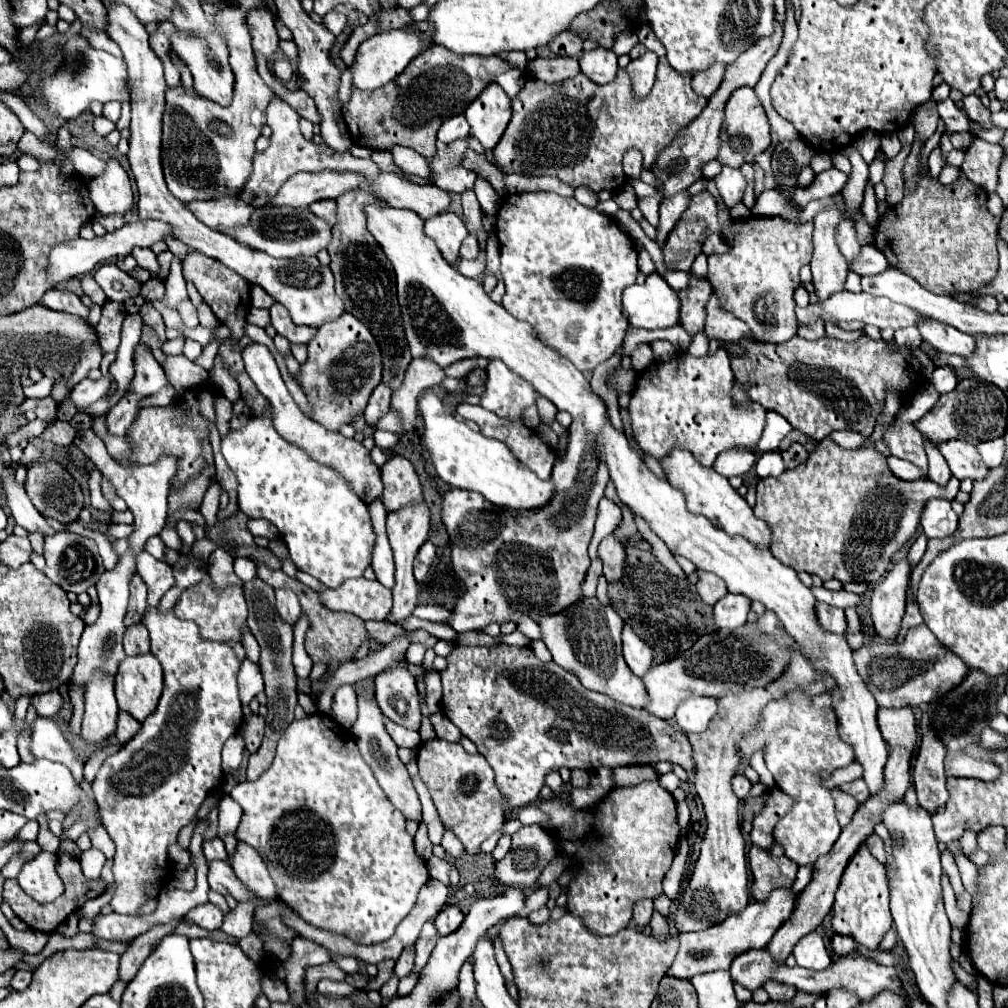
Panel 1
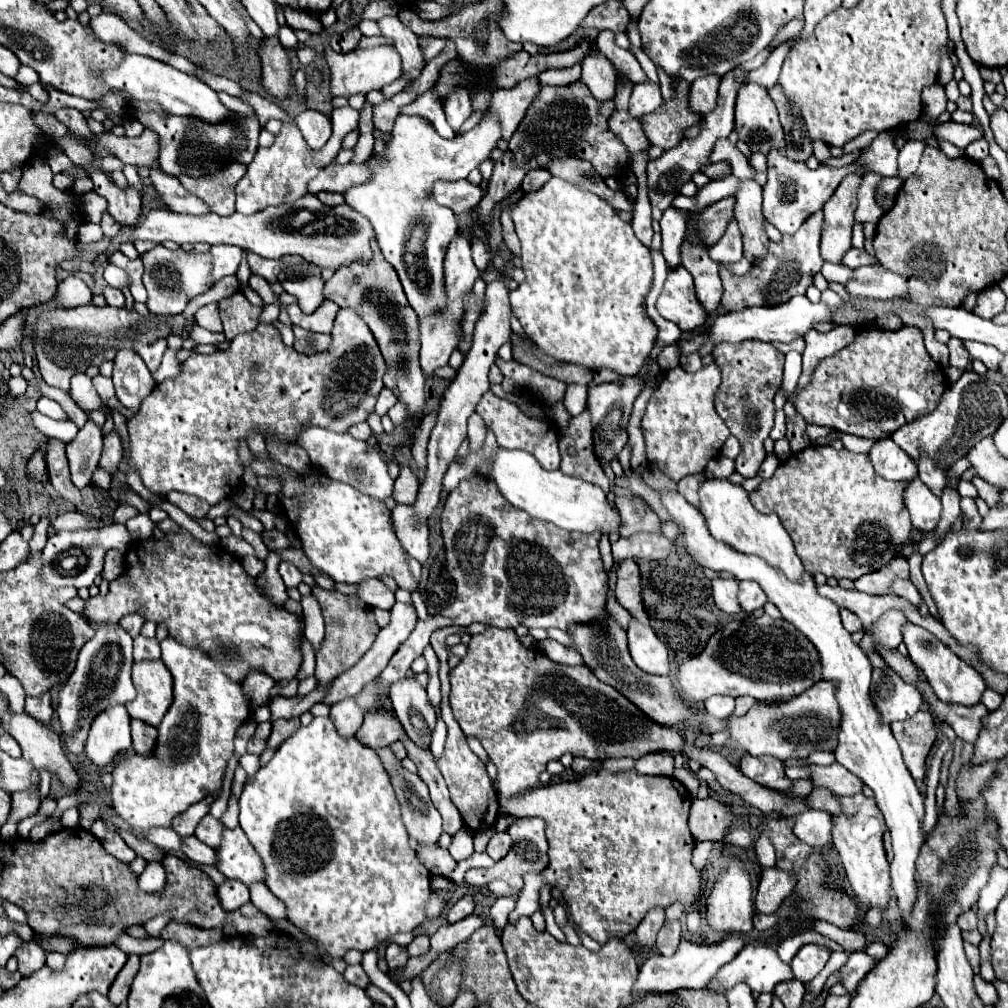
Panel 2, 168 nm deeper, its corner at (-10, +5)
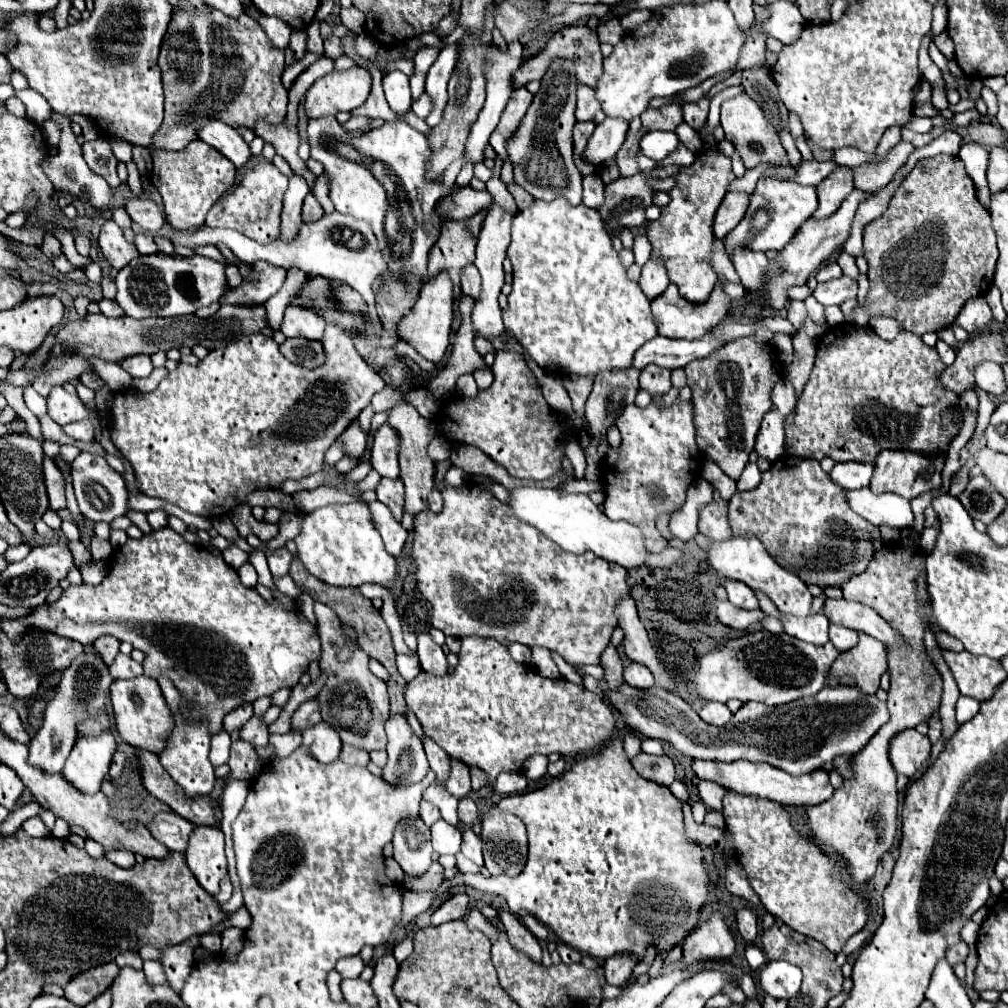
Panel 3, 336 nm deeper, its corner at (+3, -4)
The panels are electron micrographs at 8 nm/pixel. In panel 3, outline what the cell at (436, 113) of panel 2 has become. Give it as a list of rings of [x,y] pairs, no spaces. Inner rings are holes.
[[[422,93],[422,95],[420,95],[420,99],[412,105],[412,109],[414,109],[414,113],[416,113],[420,119],[426,119],[426,115],[432,111],[432,101],[430,101],[430,95]]]

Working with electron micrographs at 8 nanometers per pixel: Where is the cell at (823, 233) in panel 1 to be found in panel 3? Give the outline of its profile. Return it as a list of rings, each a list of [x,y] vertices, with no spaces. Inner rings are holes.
[[[838,167],[832,171],[822,183],[818,183],[818,211],[814,211],[814,219],[824,219],[832,215],[846,195],[854,189],[854,177],[852,177],[852,167]]]

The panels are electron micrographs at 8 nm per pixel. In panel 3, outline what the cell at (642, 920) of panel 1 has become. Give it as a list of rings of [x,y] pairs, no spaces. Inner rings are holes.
[[[616,955],[604,961],[604,979],[608,985],[616,985],[616,987],[624,987],[630,981],[632,969],[634,969],[634,961],[628,955]]]

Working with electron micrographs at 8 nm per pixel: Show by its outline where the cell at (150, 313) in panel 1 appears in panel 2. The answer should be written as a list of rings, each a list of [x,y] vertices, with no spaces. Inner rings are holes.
[[[155,246],[153,250],[155,252],[145,252],[141,256],[143,264],[145,264],[143,284],[145,284],[147,292],[149,292],[147,308],[153,314],[159,314],[159,316],[177,316],[177,314],[183,312],[183,308],[187,306],[191,296],[206,291],[209,272],[211,272],[211,254],[209,252],[187,252],[182,249],[170,250],[165,246]],[[181,280],[183,280],[183,284],[181,284]],[[181,292],[189,292],[189,294],[181,294]]]

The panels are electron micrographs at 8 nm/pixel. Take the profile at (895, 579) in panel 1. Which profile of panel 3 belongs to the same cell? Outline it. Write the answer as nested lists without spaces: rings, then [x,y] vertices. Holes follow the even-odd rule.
[[[860,633],[858,645],[840,653],[834,661],[828,673],[828,685],[838,687],[838,675],[850,675],[854,679],[854,687],[866,695],[874,695],[886,667],[886,645],[866,633]]]

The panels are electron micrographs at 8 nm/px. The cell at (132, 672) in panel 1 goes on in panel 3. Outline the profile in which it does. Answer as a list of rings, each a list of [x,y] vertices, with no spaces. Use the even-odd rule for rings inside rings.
[[[134,677],[134,679],[124,679],[124,681],[114,681],[110,685],[112,693],[112,707],[114,707],[114,717],[116,717],[116,729],[122,735],[122,739],[132,745],[132,747],[142,747],[146,751],[162,751],[166,747],[166,739],[170,731],[174,729],[174,713],[166,705],[166,699],[158,687],[158,683],[150,677]]]

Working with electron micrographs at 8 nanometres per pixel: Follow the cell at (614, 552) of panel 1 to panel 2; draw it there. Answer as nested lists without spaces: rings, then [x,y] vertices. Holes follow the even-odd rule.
[[[621,560],[615,568],[615,596],[639,622],[649,624],[647,612],[641,602],[641,584],[639,584],[639,566],[635,560]]]

